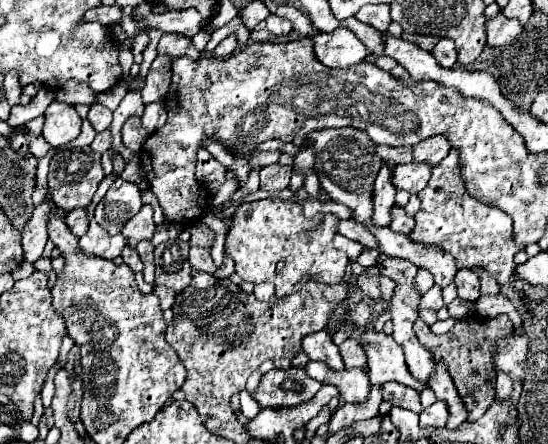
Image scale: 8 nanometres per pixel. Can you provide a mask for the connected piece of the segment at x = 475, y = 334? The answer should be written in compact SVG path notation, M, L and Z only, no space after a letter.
M500 314L496 318L470 316L470 318L456 320L452 330L442 336L436 336L432 330L428 330L428 324L424 320L418 320L414 324L414 332L418 334L420 344L426 346L438 360L442 360L450 368L450 376L468 410L468 418L466 418L468 422L478 420L496 398L496 390L494 390L496 370L494 370L494 362L492 362L492 346L496 340L508 338L508 334L512 334L512 330L514 330L512 322L506 314Z

